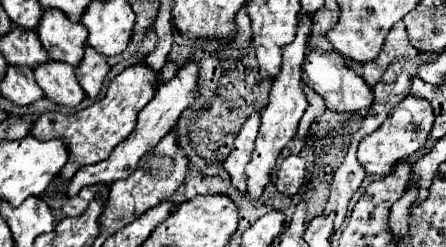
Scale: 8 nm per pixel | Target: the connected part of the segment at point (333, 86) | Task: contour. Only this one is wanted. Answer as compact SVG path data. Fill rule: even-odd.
M307 42L307 52L303 60L303 80L313 92L317 92L325 100L327 110L363 112L373 104L371 86L345 66L345 58L341 54L329 54L329 52L321 52L321 48L309 48L309 42Z

